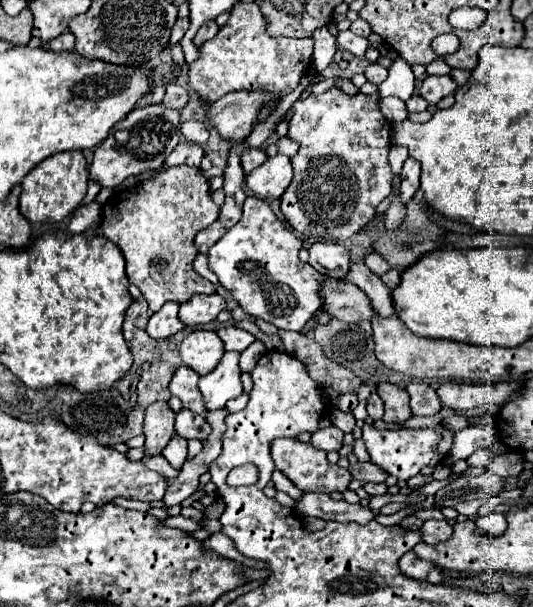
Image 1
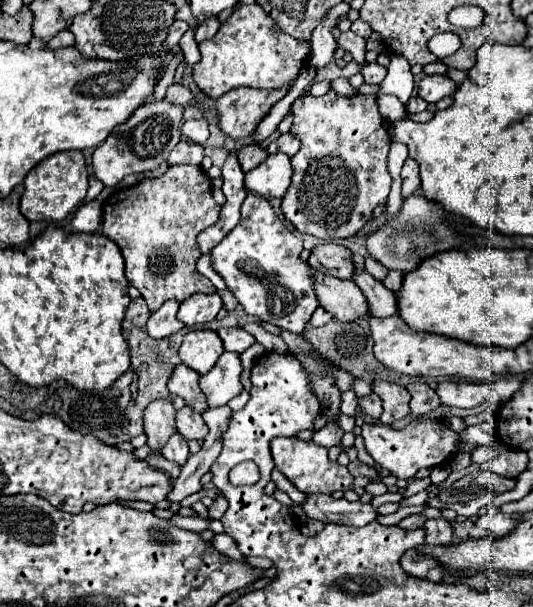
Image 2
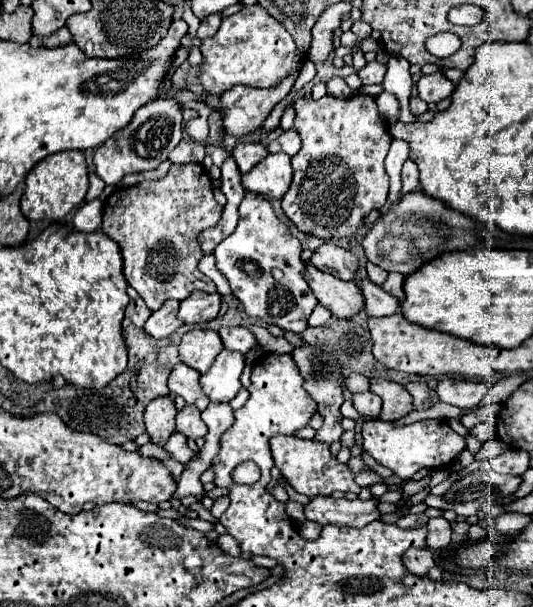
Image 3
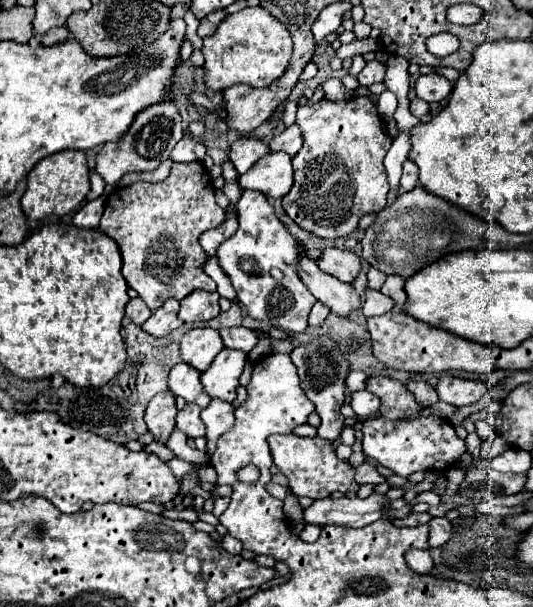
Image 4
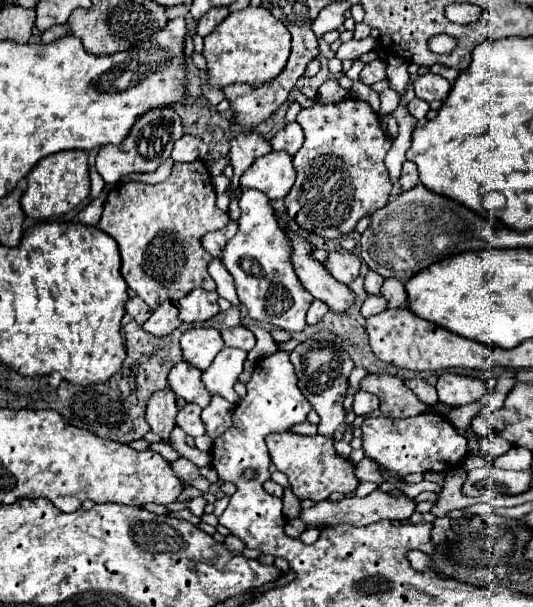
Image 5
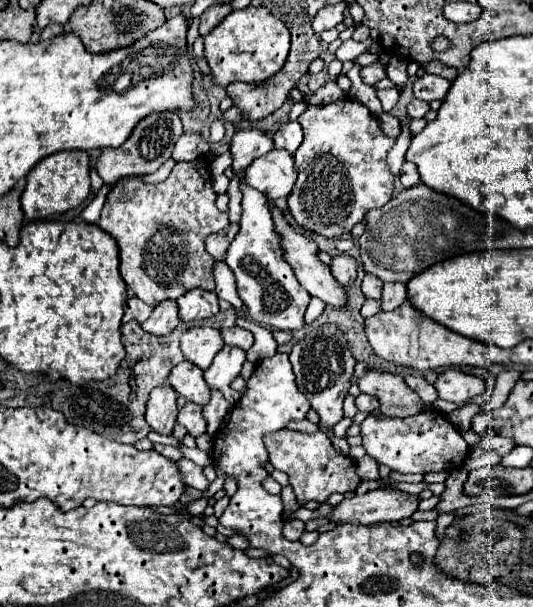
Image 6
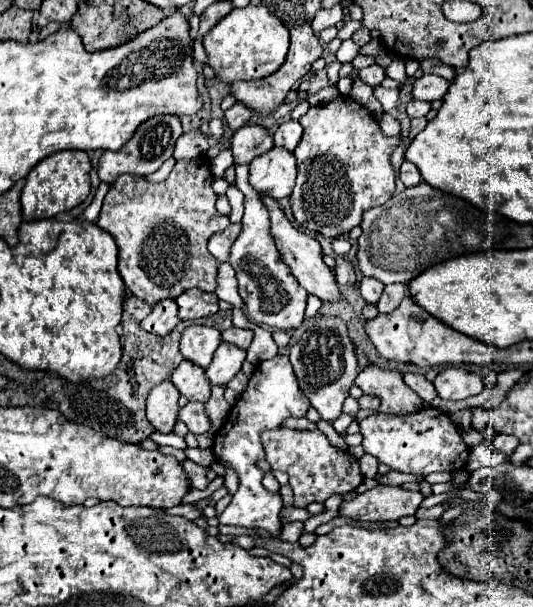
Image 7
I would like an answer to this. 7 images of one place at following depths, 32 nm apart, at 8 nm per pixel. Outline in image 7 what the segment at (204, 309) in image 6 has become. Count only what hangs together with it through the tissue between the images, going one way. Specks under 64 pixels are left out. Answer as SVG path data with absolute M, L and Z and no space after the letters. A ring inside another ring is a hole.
M198 288L186 290L184 294L176 298L176 302L180 308L178 312L180 320L198 320L198 318L212 316L218 312L218 296L198 290Z

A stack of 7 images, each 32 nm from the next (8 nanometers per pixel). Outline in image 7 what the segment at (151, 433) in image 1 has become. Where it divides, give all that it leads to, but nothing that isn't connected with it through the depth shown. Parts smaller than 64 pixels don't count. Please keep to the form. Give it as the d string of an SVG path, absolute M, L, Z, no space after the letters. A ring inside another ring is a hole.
M164 380L156 388L150 390L148 400L146 400L146 412L150 424L158 432L172 432L176 418L178 418L178 398L180 392L170 380Z

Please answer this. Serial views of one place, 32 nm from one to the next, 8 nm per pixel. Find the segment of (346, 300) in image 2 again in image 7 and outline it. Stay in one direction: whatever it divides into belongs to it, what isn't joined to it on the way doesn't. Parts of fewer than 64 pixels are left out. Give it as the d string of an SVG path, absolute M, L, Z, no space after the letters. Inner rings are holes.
M262 194L262 204L266 206L266 210L268 210L268 214L270 214L270 232L272 232L274 244L276 244L276 248L278 248L278 252L280 252L280 258L282 258L284 264L290 268L290 272L296 276L298 284L304 286L308 294L314 294L314 296L318 296L320 300L330 300L330 302L340 300L342 294L340 294L340 290L338 290L338 284L336 284L336 280L334 280L334 274L332 274L332 270L322 262L322 256L324 256L324 254L322 254L320 242L318 242L316 238L308 236L308 234L298 232L298 230L290 224L290 220L288 220L286 214L284 214L284 210L280 208L280 204L278 204L274 198Z

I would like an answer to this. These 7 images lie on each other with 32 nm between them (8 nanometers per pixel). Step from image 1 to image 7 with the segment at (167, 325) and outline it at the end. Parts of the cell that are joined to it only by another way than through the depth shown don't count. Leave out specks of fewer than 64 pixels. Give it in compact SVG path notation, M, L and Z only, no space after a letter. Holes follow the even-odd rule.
M168 298L168 300L158 302L152 308L152 312L140 322L140 326L146 332L152 332L156 336L166 336L166 334L170 334L176 328L178 322L180 322L180 318L178 318L178 306L176 306L174 300Z

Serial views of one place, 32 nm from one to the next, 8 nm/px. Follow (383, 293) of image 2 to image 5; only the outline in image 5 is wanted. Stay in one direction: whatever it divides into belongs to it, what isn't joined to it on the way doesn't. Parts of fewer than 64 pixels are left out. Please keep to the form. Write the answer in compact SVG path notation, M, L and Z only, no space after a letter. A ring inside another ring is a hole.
M368 296L368 300L366 300L364 306L362 306L362 316L368 318L368 316L380 314L380 312L384 312L384 310L386 310L386 300L384 300L384 296L380 296L380 298Z

